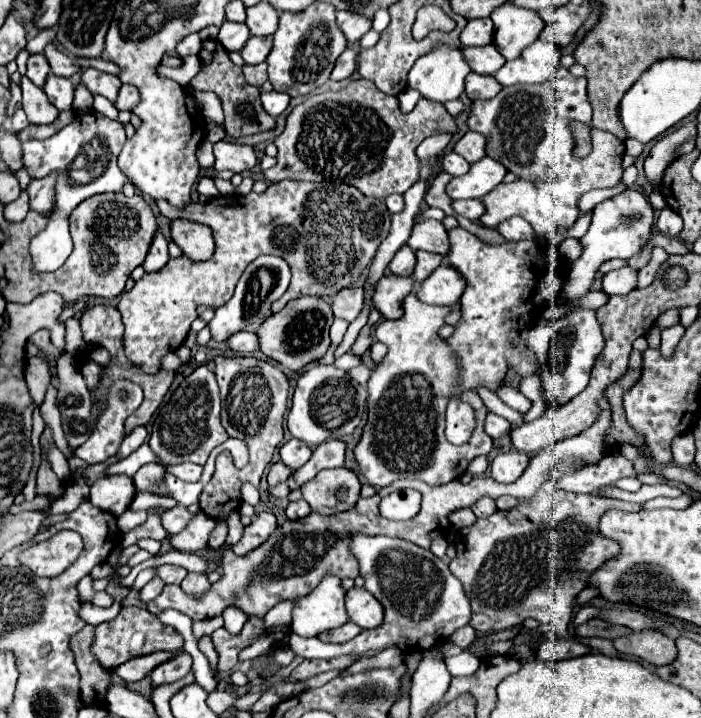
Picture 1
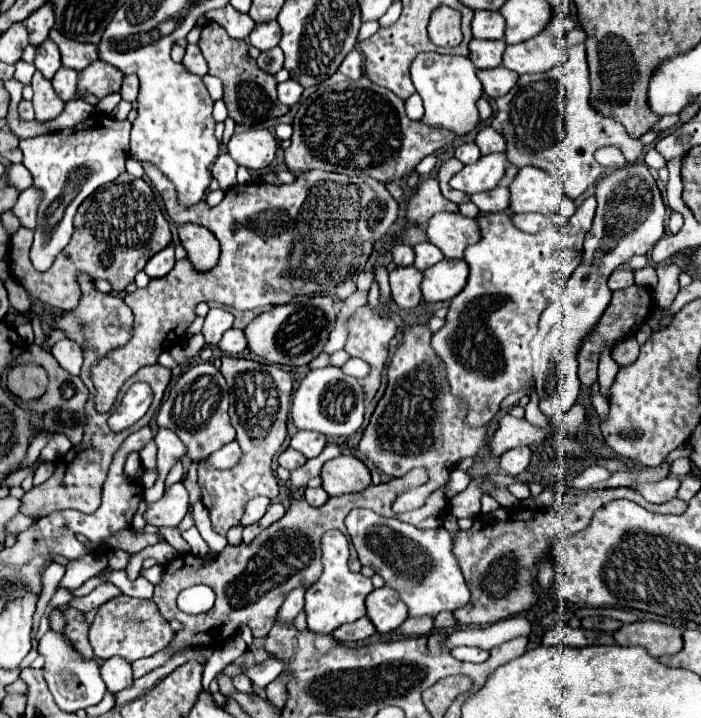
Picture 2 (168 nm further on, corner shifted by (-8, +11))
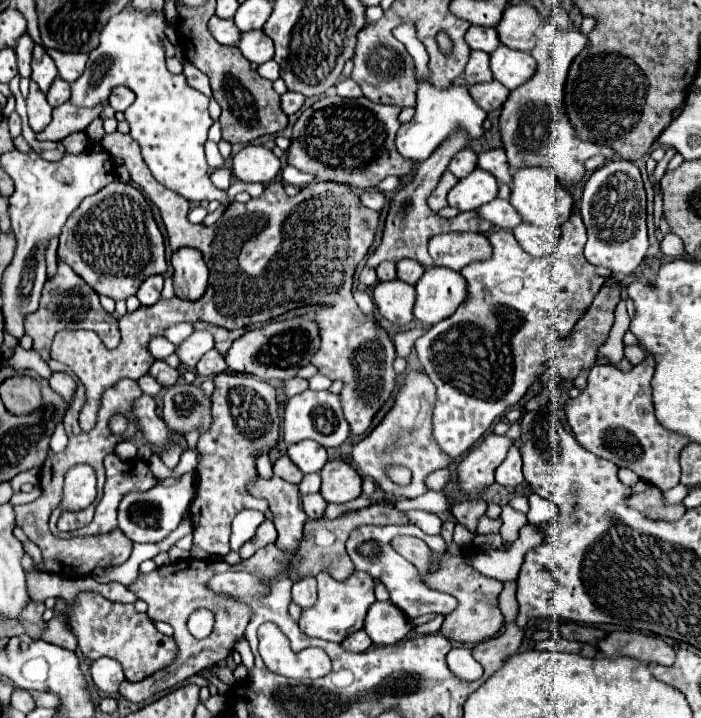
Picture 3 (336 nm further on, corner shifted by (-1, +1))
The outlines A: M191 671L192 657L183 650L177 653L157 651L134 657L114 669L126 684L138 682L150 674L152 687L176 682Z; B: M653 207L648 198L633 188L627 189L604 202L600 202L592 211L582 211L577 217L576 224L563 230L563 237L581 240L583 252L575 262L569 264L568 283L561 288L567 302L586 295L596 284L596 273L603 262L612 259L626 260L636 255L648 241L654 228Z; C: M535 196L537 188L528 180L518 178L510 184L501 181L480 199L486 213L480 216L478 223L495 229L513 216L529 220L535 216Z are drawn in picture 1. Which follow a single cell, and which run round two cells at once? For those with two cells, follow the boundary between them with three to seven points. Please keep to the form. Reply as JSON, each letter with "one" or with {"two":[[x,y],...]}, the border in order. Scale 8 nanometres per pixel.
{"A":{"two":[[174,654],[159,663],[150,673]]},"B":{"two":[[592,210],[590,224],[585,233],[579,238]]},"C":"one"}

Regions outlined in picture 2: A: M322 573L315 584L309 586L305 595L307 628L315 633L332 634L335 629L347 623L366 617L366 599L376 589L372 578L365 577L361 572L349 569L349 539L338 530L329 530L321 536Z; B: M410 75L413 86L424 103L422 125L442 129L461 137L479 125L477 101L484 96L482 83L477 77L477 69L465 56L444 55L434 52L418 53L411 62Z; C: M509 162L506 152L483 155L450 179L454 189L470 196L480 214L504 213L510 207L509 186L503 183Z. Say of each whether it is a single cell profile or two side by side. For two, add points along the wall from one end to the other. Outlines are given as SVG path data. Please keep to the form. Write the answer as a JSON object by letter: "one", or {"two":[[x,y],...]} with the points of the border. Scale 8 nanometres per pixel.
{"A":"one","B":"one","C":{"two":[[502,183],[489,190],[474,192],[470,196]]}}

